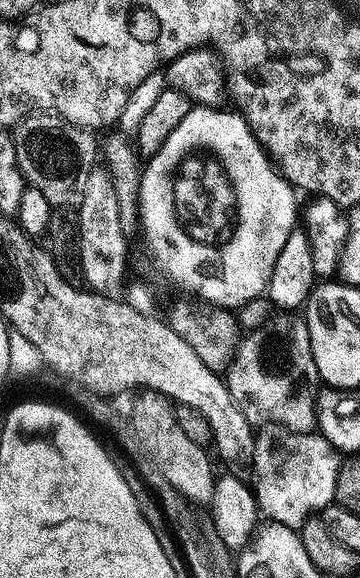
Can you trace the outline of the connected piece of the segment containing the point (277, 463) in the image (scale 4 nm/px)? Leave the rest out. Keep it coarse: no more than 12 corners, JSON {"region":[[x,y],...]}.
{"region":[[260,429],[253,493],[302,528],[335,502],[341,455],[322,434]]}

